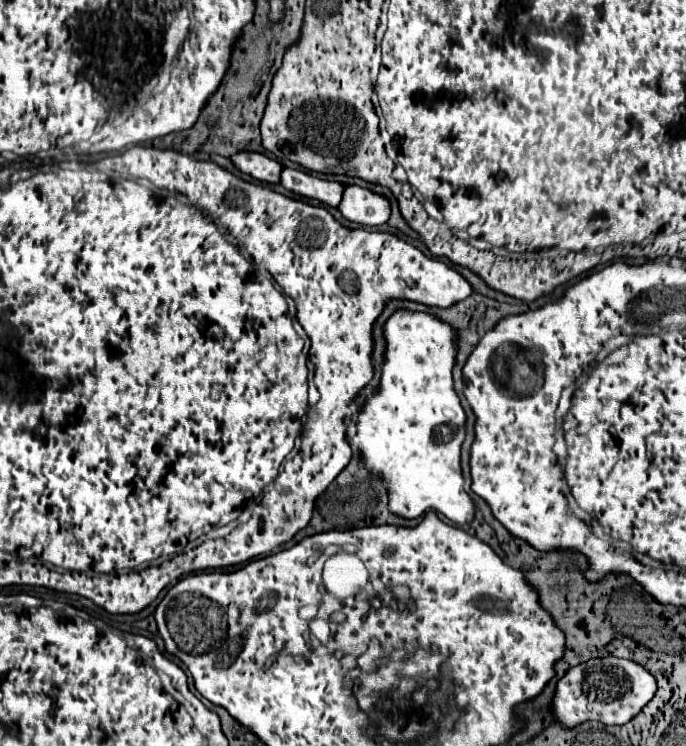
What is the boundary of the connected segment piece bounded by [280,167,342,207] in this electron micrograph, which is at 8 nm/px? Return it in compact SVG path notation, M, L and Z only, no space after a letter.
M284 167L280 173L280 185L296 195L318 199L330 207L338 207L338 203L342 199L342 185L340 183L310 175L306 171L298 171L298 169Z

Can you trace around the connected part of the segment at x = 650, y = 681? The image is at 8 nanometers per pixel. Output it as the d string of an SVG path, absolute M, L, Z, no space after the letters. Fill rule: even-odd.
M618 657L590 659L586 663L570 667L566 675L556 683L550 713L554 715L554 723L566 729L574 729L584 721L600 721L604 725L622 725L622 723L628 723L636 713L640 713L640 709L654 697L654 693L656 693L656 679L642 665L628 659L618 659Z

